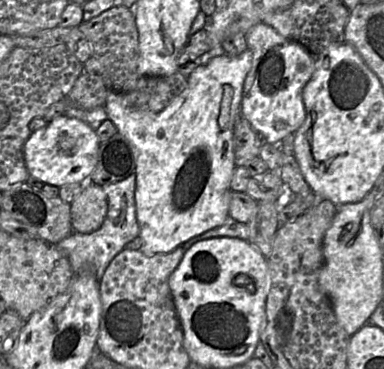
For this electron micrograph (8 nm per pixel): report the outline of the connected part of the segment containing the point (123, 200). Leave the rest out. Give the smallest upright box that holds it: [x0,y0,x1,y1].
[56,172,140,280]

